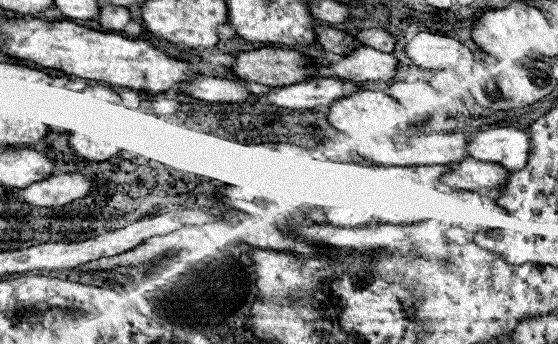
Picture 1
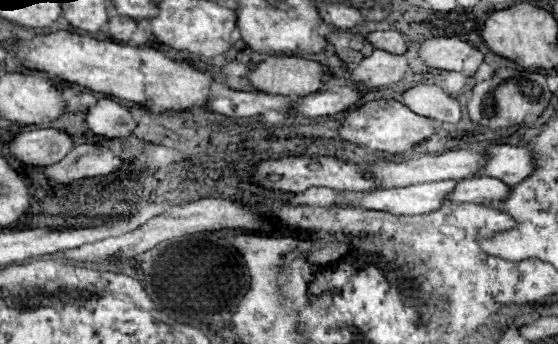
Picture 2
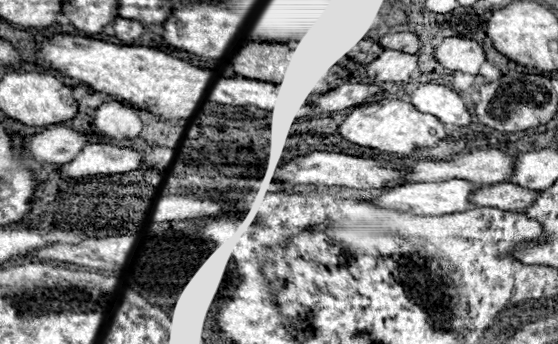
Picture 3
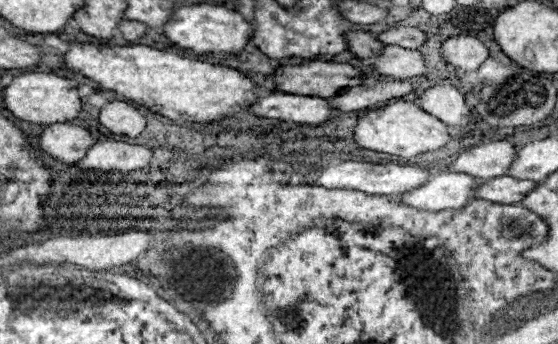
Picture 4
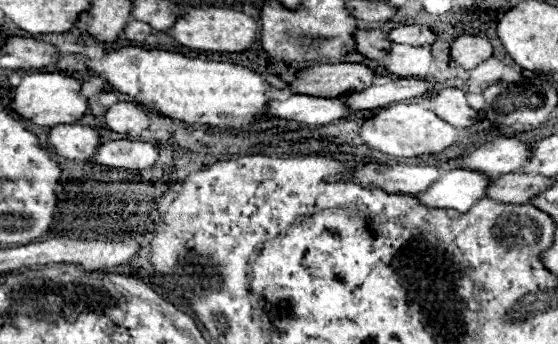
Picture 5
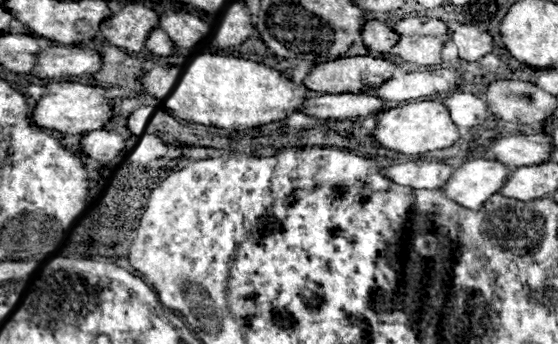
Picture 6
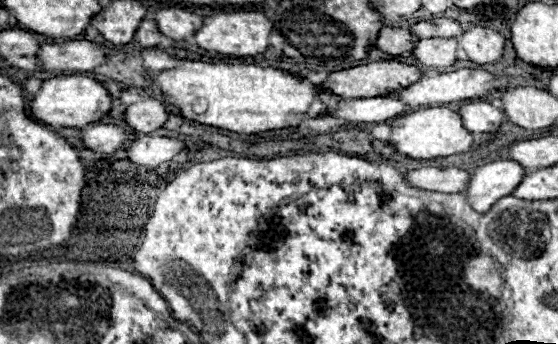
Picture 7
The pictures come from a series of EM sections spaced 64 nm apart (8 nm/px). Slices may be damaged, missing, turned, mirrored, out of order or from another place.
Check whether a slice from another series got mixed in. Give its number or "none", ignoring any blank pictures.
none

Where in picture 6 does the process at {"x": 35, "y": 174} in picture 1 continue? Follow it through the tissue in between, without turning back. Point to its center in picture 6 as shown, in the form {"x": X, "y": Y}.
{"x": 103, "y": 145}

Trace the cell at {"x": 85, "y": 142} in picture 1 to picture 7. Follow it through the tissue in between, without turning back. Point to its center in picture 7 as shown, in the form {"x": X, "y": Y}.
{"x": 147, "y": 116}

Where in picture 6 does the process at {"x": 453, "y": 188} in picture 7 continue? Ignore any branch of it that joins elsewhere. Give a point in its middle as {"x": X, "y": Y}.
{"x": 418, "y": 175}

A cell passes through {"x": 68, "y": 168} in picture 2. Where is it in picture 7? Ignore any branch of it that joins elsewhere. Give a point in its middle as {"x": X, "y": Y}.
{"x": 152, "y": 151}

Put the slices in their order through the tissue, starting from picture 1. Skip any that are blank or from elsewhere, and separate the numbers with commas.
1, 2, 3, 4, 5, 6, 7

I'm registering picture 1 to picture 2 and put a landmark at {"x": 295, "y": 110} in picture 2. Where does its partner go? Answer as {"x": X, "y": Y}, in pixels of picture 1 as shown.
{"x": 291, "y": 100}

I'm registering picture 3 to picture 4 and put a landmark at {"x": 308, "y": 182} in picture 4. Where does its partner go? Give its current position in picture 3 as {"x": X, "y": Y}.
{"x": 298, "y": 177}

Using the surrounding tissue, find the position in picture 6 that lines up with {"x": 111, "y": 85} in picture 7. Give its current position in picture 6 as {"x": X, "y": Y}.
{"x": 122, "y": 92}

